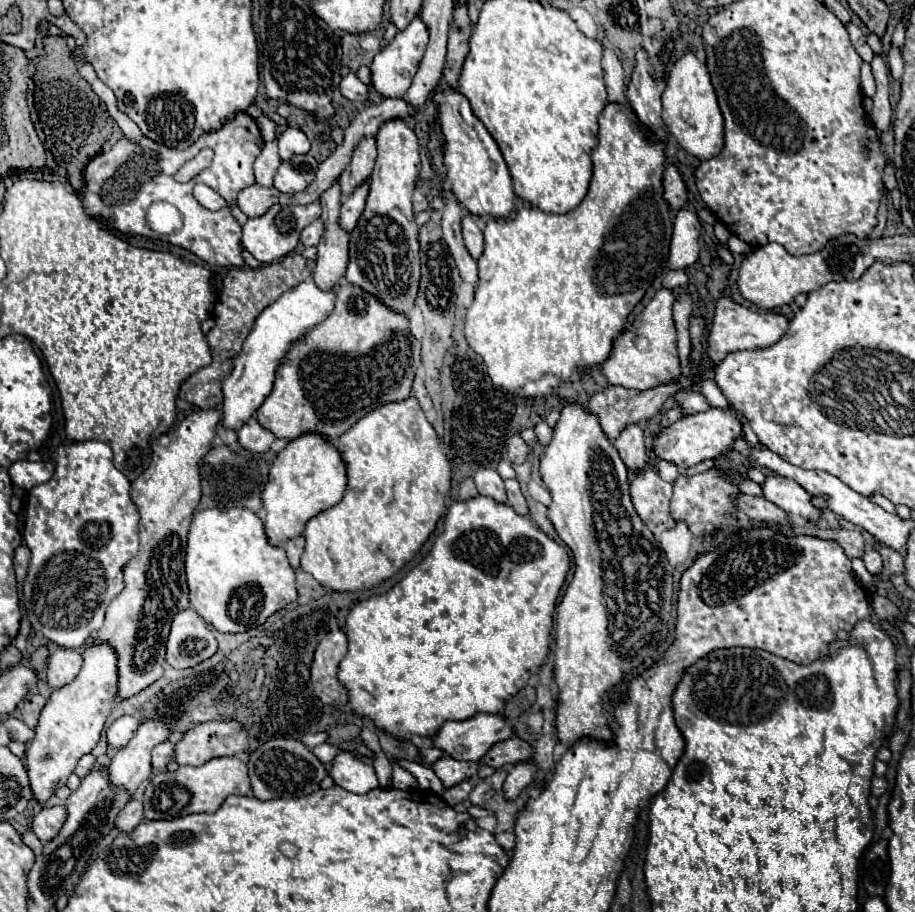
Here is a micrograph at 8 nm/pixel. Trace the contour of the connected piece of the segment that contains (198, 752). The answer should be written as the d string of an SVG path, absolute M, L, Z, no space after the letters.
M207 721L185 733L175 745L179 765L203 765L215 757L243 755L249 751L249 733L239 721Z

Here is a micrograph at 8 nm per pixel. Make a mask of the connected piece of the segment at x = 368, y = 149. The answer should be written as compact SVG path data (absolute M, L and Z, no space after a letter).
M373 137L361 139L355 153L353 153L349 167L343 171L343 175L339 179L343 195L351 195L359 185L363 185L369 179L369 175L373 173L375 159L377 159L375 139Z

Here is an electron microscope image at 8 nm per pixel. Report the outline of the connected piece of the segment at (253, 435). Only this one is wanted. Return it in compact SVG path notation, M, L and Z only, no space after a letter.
M251 417L251 419L237 431L237 435L239 435L239 443L241 443L245 449L253 451L253 453L269 451L271 443L275 441L275 435L273 435L269 429L261 427L255 417Z

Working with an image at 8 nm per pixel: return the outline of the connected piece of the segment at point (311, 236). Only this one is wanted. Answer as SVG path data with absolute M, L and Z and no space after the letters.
M317 219L317 221L313 221L311 225L307 225L301 231L301 243L303 243L303 247L317 247L321 235L323 235L323 221Z

